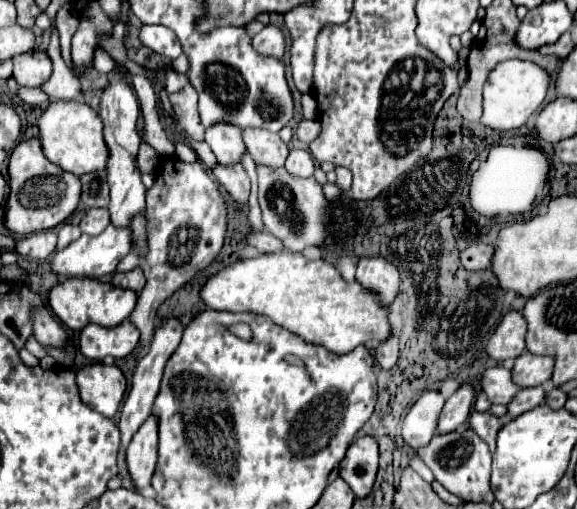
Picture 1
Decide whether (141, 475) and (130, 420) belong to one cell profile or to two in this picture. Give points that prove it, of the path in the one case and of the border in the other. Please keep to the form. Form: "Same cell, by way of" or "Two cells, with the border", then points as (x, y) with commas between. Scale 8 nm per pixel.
Two cells, with the border (136, 490), (136, 487), (132, 484), (132, 477), (128, 474), (126, 462), (127, 447), (133, 435), (135, 435), (139, 427), (152, 412)

